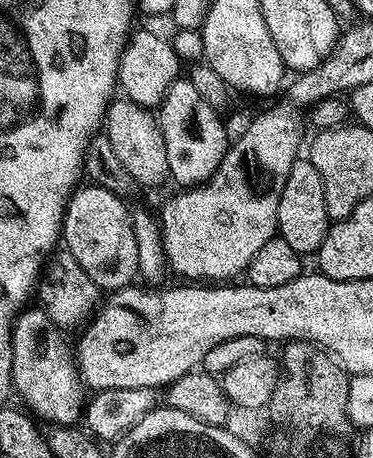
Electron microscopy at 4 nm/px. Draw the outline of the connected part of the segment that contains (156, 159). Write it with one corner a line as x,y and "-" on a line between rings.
117,96
105,109
103,133
111,140
111,148
115,148
115,156
123,163
123,168
133,177
138,187
153,186
156,182
166,181
167,144
163,144
163,132
158,115
152,109
135,104
129,98

